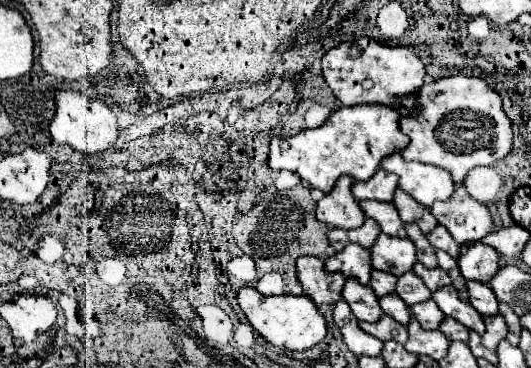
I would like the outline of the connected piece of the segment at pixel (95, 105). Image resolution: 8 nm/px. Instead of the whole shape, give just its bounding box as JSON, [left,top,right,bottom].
[49,91,117,155]

